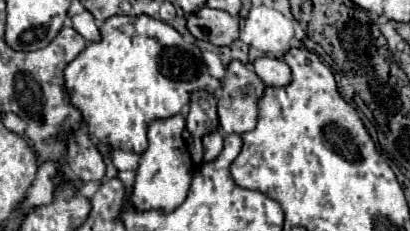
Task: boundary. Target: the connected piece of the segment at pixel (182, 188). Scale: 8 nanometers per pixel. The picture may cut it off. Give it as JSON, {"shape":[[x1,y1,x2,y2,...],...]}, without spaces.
{"shape":[[181,116,155,120,149,126,149,132,147,132,149,148,141,154,137,178,131,194,131,204,135,206,135,210,143,212,143,210,155,208,163,212,173,212,179,204,183,204,193,178,193,160,187,154,185,142,181,138,183,130,185,130,185,120]]}

